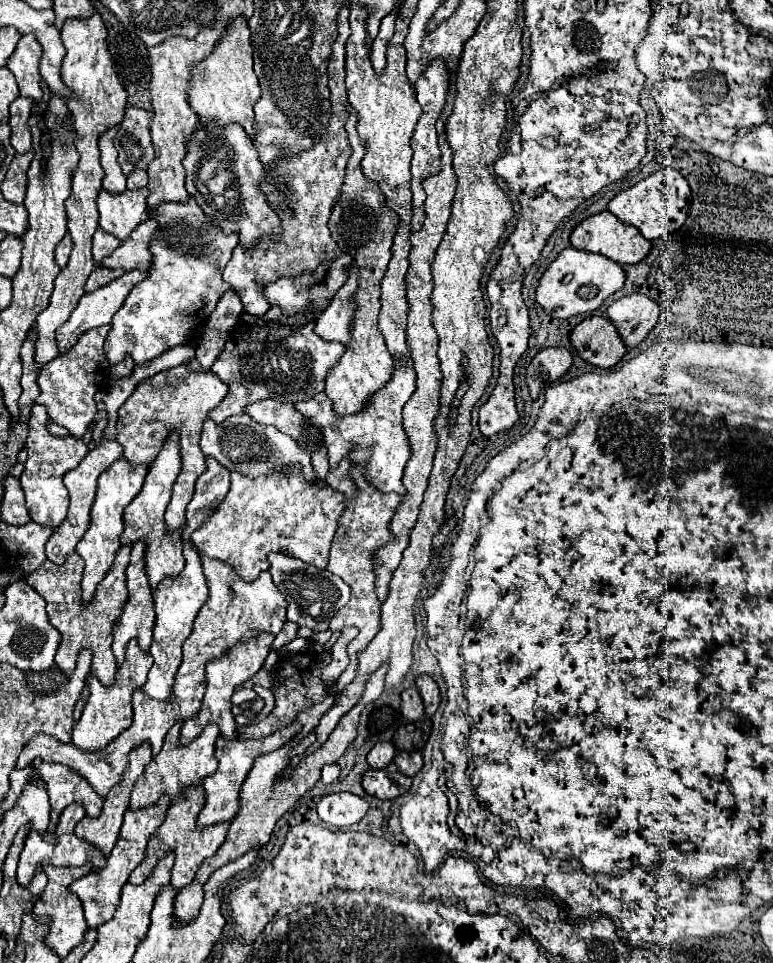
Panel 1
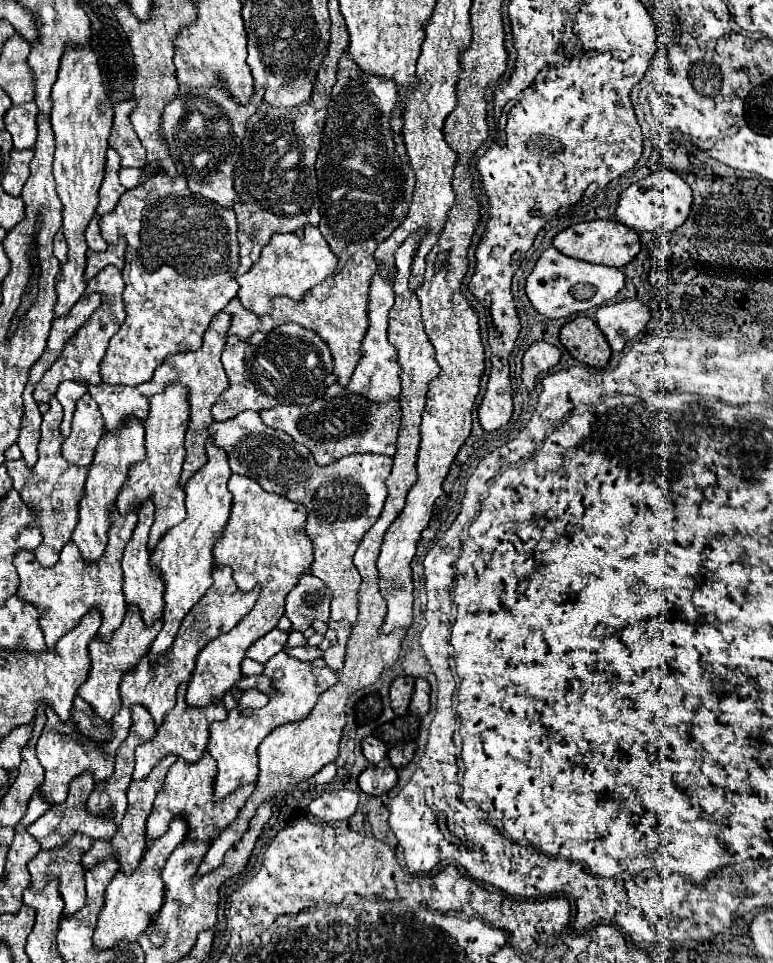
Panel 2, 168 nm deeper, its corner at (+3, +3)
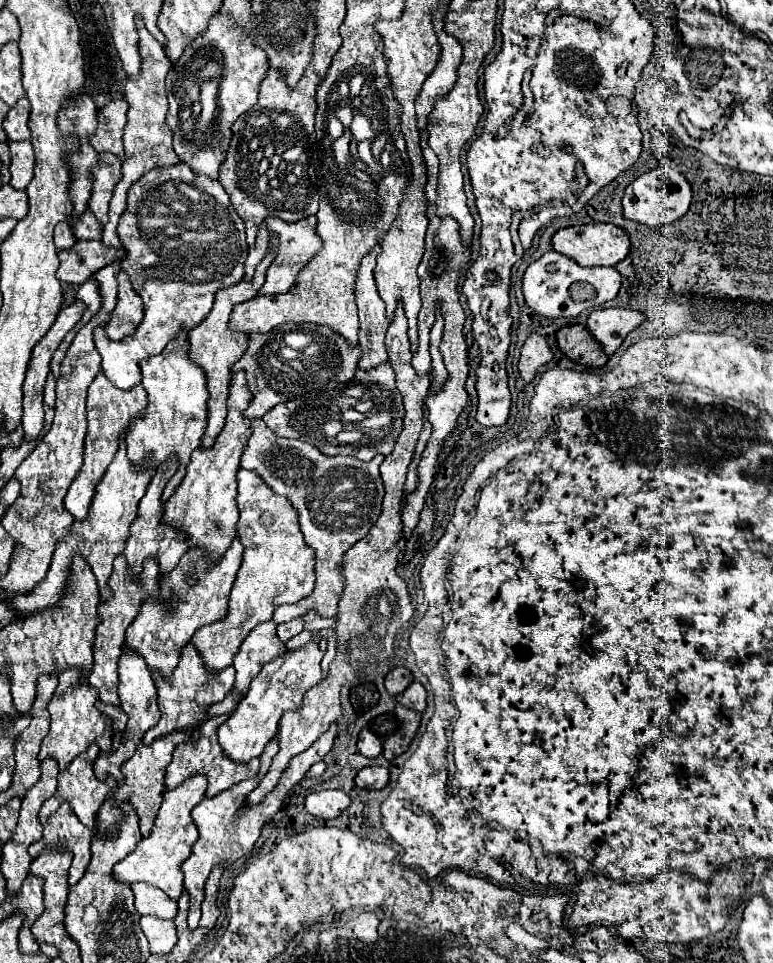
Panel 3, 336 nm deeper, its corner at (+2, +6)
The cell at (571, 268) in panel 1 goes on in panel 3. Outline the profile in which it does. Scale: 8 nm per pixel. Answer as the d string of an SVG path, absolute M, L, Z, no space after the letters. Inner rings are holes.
M548 251L534 261L522 279L522 293L536 313L544 317L578 317L586 309L594 309L618 295L622 277L614 267L582 267L574 259Z

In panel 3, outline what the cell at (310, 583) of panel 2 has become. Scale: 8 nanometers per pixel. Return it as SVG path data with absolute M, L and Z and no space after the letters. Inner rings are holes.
M292 619L290 623L278 625L278 637L286 643L290 637L298 635L302 629L304 629L304 621L302 621L302 619Z

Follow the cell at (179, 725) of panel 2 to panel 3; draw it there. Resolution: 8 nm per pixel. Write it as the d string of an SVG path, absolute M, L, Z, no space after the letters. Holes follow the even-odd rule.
M188 643L184 649L182 649L182 657L180 657L180 663L178 667L174 669L174 675L172 679L162 679L158 673L154 675L154 683L156 683L156 689L158 689L158 707L160 707L160 713L162 713L162 719L158 721L156 727L152 727L142 743L148 745L148 743L154 743L158 737L164 737L164 735L170 735L174 731L188 731L192 733L194 729L198 729L206 717L208 717L208 707L222 701L224 695L232 689L232 683L234 683L234 667L228 667L220 673L208 673L204 669L204 663L198 655L198 651L194 649L192 643Z

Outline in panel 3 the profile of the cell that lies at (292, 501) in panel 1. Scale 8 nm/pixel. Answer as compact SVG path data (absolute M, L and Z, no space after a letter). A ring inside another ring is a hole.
M240 469L238 471L238 509L240 509L240 519L236 525L236 533L238 533L240 543L244 545L244 557L242 557L242 565L238 569L238 575L230 593L228 615L222 621L204 625L192 637L192 645L200 653L204 667L208 671L222 671L230 667L240 643L248 637L248 633L258 623L270 621L278 605L298 603L300 599L308 597L314 589L314 551L312 547L306 545L302 537L302 531L298 527L298 511L292 507L292 503L286 497L278 497L254 471Z

